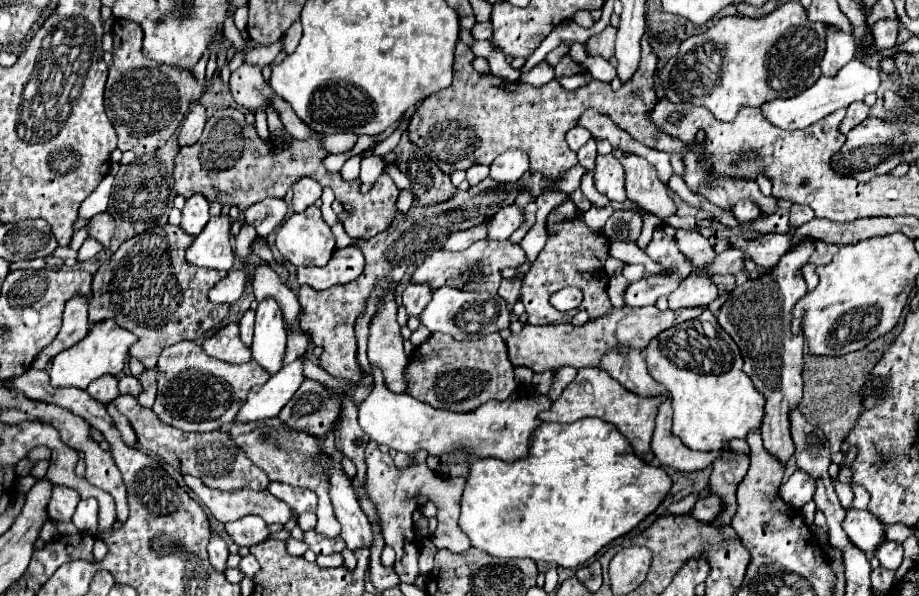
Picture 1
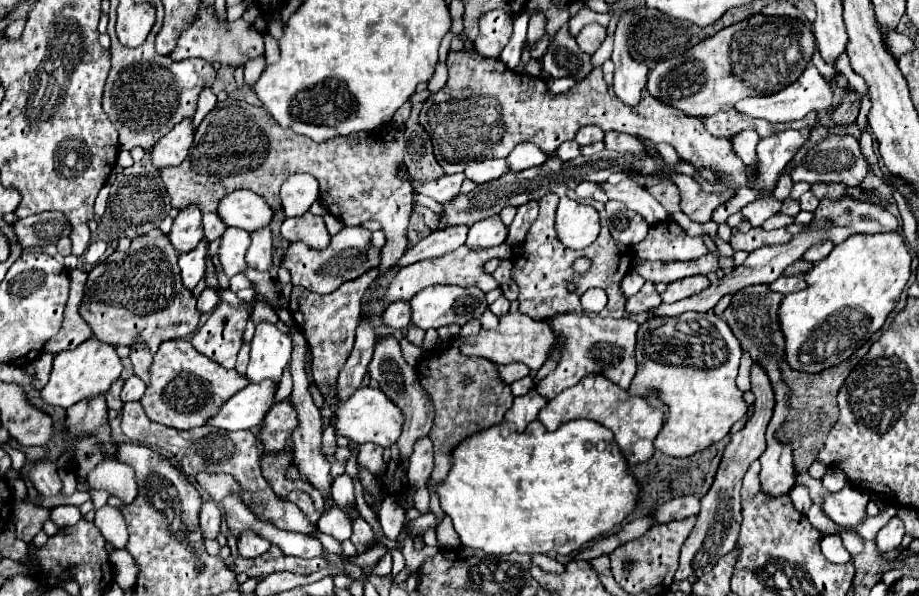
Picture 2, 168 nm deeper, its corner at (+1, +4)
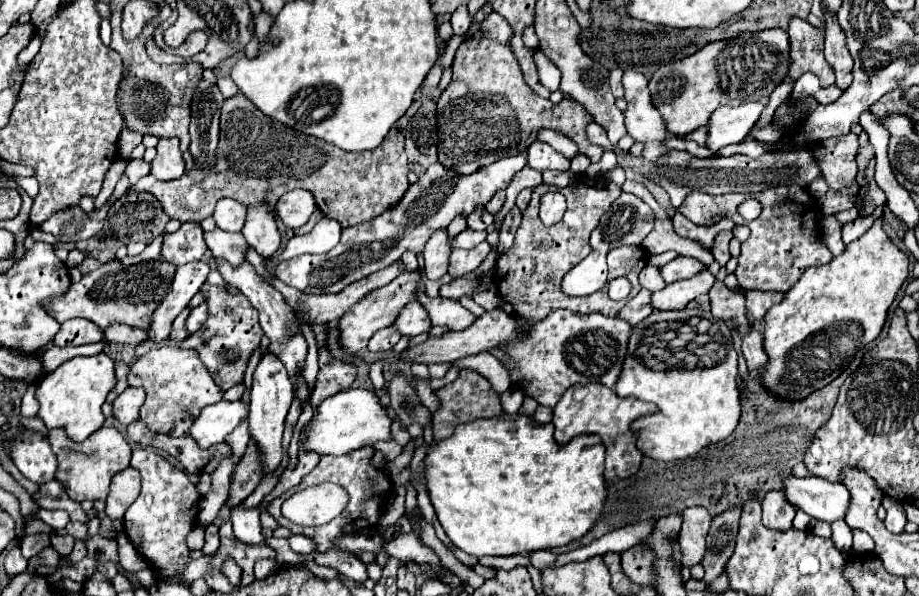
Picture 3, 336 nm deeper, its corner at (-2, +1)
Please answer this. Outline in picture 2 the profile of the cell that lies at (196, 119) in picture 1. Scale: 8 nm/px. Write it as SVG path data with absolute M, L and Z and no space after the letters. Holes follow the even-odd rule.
M184 120L174 130L170 130L164 138L158 140L158 144L150 150L154 168L166 168L166 166L178 166L186 160L188 148L194 140L192 134L192 120Z

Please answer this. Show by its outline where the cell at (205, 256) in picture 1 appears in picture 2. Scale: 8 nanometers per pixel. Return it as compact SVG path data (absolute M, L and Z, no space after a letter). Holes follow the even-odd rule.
M202 240L202 242L198 244L198 248L194 248L194 252L180 254L180 258L178 258L182 284L184 284L188 290L194 290L196 284L198 284L198 282L202 280L202 276L204 276L204 270L206 270L204 254L206 254L206 242Z

